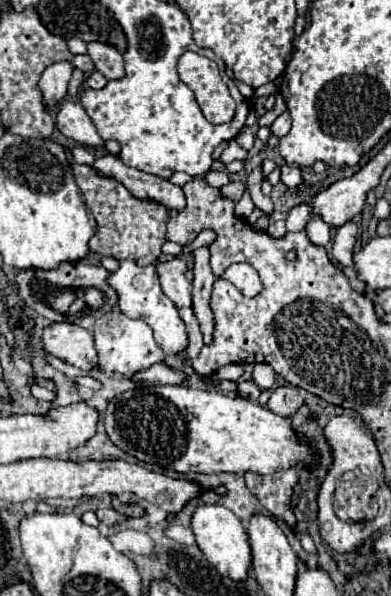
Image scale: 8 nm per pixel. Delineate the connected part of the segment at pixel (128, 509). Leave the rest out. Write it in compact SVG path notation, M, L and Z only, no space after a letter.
M112 496L112 506L114 506L114 510L118 510L124 516L142 516L144 514L144 508L142 506L138 506L134 502L132 504L122 502L118 496Z

